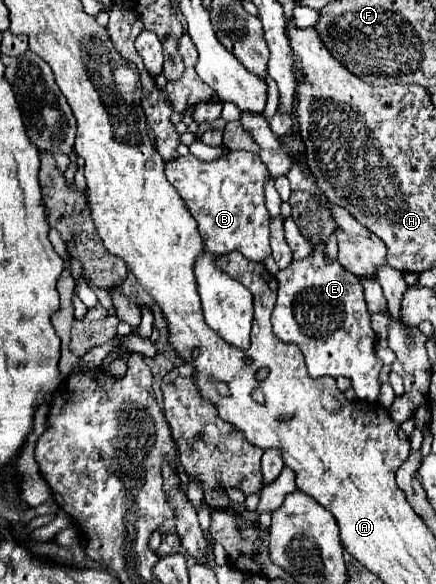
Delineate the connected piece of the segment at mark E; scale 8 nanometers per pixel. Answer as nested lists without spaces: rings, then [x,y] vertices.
[[[322,241],[312,245],[308,257],[292,261],[284,271],[278,271],[276,281],[278,301],[272,313],[276,337],[300,347],[312,377],[346,377],[352,381],[358,399],[374,403],[380,393],[378,373],[382,361],[374,353],[376,335],[370,327],[370,313],[360,281],[338,259],[324,255]]]

